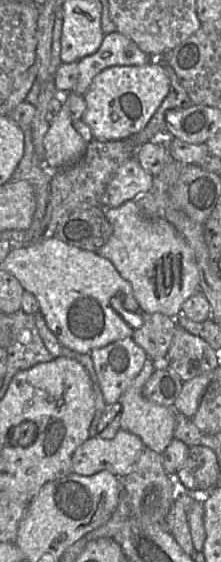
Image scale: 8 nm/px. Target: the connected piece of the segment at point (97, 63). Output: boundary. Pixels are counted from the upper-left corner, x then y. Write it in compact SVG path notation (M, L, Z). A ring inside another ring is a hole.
M118 31L105 34L100 48L93 54L78 61L79 77L71 92L84 96L93 78L104 69L111 66L141 66L149 63L151 56L143 52L135 42Z

